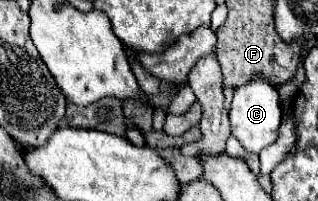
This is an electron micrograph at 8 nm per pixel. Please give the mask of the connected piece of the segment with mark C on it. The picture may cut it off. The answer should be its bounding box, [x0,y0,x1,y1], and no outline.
[229,78,281,154]

